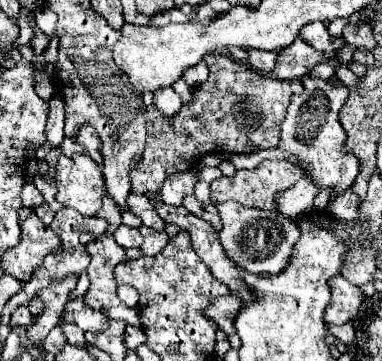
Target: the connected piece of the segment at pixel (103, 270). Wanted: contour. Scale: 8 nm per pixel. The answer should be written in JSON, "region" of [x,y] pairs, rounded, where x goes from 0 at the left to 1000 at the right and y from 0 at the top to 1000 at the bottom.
{"region":[[[275,645],[275,651],[259,651],[254,662],[233,668],[223,679],[233,712],[238,712],[238,734],[228,745],[233,756],[233,801],[217,823],[223,845],[228,850],[243,850],[243,856],[270,856],[280,861],[285,884],[301,884],[301,878],[332,878],[332,895],[338,900],[353,900],[353,906],[369,906],[369,889],[364,889],[364,873],[353,856],[322,845],[301,812],[306,789],[296,784],[296,745],[301,734],[322,729],[332,712],[327,712],[327,690],[312,684],[296,662],[296,651]]]}

